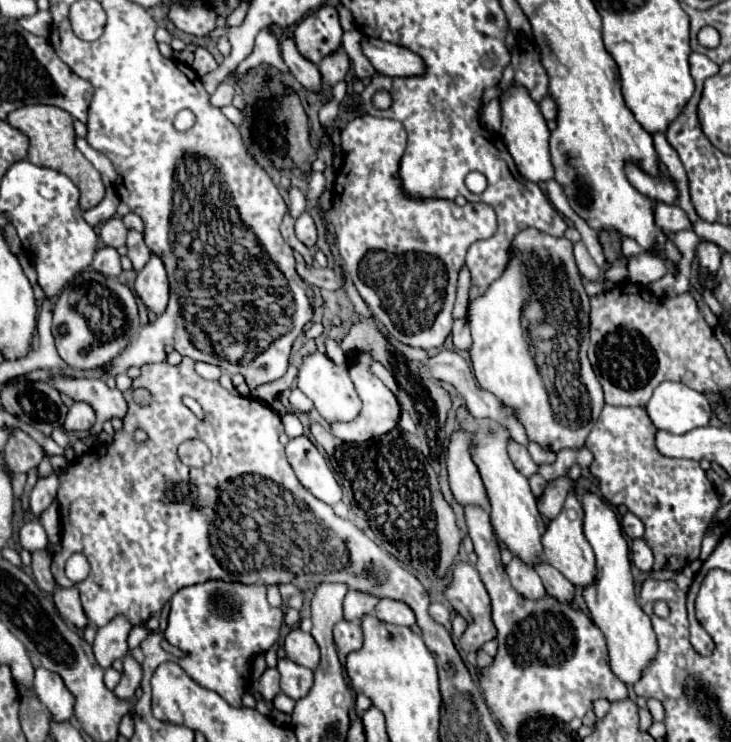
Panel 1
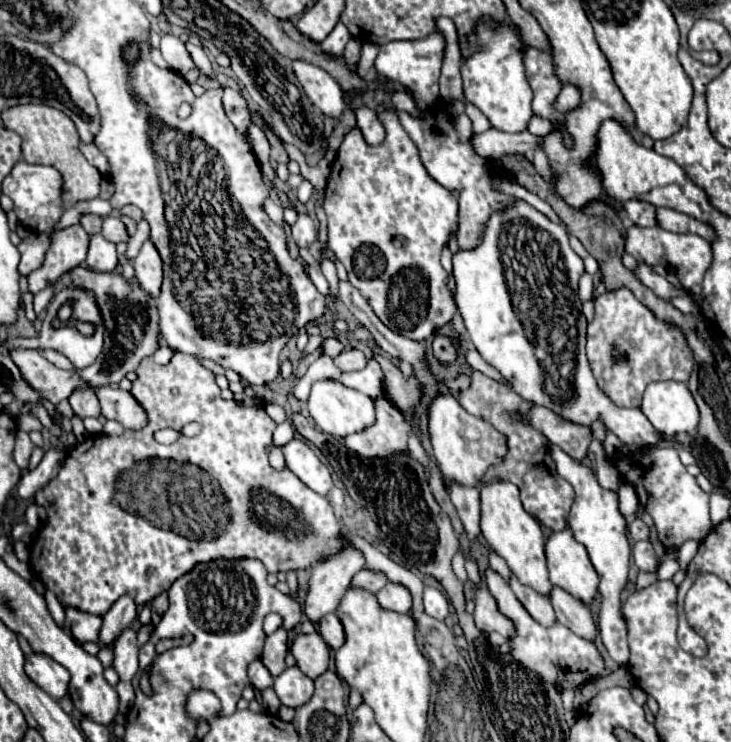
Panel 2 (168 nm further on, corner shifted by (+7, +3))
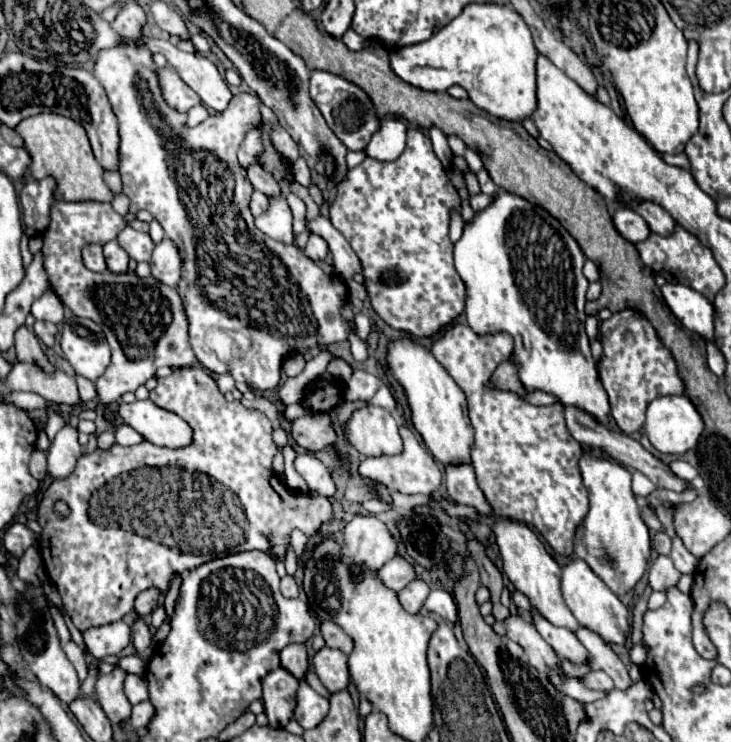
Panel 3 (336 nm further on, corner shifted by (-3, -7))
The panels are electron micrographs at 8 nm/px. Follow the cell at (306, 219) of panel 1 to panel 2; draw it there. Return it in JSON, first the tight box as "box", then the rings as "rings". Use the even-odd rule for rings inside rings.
{"box":[292,215,316,247],"rings":[[[300,215],[292,225],[292,239],[298,247],[310,247],[316,241],[316,225],[308,215]]]}

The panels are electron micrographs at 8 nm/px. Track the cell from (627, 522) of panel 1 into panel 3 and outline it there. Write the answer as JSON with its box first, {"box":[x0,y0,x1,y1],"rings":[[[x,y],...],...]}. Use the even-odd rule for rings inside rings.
{"box":[652,533,672,555],"rings":[[[656,533],[654,537],[652,537],[652,547],[654,547],[654,551],[656,553],[662,553],[662,555],[668,555],[670,553],[670,545],[672,545],[672,541],[670,541],[670,537],[666,535],[666,533]]]}

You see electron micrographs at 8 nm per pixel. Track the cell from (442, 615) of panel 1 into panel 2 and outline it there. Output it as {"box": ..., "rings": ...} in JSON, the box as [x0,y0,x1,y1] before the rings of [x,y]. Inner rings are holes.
{"box":[422,587,450,619],"rings":[[[424,587],[422,597],[424,597],[424,609],[430,617],[434,617],[434,619],[446,619],[448,617],[450,605],[448,605],[446,595],[440,589]]]}

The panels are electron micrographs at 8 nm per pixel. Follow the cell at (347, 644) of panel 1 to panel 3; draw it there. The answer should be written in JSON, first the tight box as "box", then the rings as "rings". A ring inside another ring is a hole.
{"box":[322,621,354,655],"rings":[[[324,621],[324,623],[322,623],[322,637],[324,637],[324,641],[326,641],[328,647],[340,649],[340,651],[346,653],[346,655],[350,655],[352,649],[354,649],[352,639],[350,639],[350,637],[342,631],[342,627],[336,625],[334,621]]]}

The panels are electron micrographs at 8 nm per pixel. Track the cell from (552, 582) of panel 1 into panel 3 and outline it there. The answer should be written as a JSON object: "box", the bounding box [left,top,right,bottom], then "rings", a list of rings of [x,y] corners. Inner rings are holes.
{"box":[576,625,632,689],"rings":[[[580,625],[576,629],[576,637],[588,649],[588,653],[592,655],[590,669],[594,669],[594,671],[598,671],[598,669],[606,671],[612,677],[616,689],[628,689],[632,685],[626,667],[622,665],[622,661],[618,659],[618,655],[612,651],[612,647],[610,647],[608,641],[604,641],[598,633],[586,629],[584,625]]]}

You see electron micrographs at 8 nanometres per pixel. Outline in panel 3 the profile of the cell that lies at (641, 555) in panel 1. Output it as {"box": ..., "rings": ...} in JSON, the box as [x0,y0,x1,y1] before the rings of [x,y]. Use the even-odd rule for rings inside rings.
{"box":[648,555,680,591],"rings":[[[658,555],[654,559],[654,563],[650,565],[650,571],[648,571],[648,581],[650,581],[650,587],[654,591],[666,591],[670,587],[674,587],[680,579],[680,571],[674,567],[672,559],[668,555]]]}

